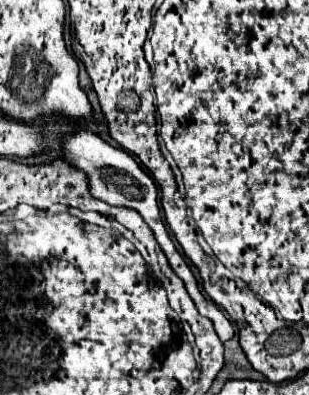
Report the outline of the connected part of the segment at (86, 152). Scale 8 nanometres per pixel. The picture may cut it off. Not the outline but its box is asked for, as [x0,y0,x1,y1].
[63,129,235,341]

